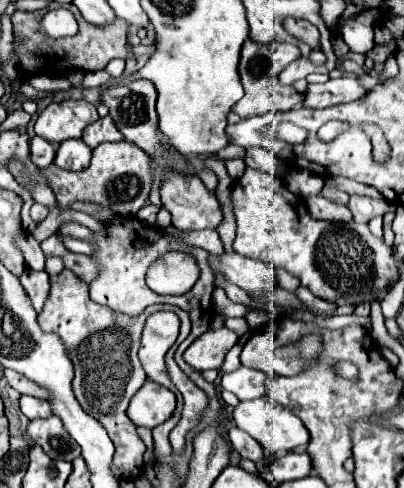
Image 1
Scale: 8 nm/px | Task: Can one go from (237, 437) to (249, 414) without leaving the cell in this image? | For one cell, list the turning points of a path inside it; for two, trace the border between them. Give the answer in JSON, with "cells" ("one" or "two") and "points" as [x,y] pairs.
{"cells":"two","points":[[236,427],[250,434],[250,436],[252,436],[254,440],[257,440],[258,444],[262,445],[262,448],[265,450],[267,456]]}

